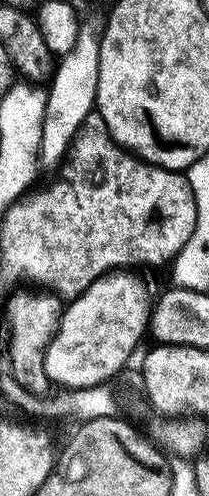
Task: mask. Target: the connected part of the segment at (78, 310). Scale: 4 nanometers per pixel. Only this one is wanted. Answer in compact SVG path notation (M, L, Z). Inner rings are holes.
M110 272L91 284L79 297L72 299L61 311L61 322L45 349L45 372L50 383L57 388L89 389L108 383L124 368L133 354L133 349L147 332L150 303L141 299L141 286L129 272Z

